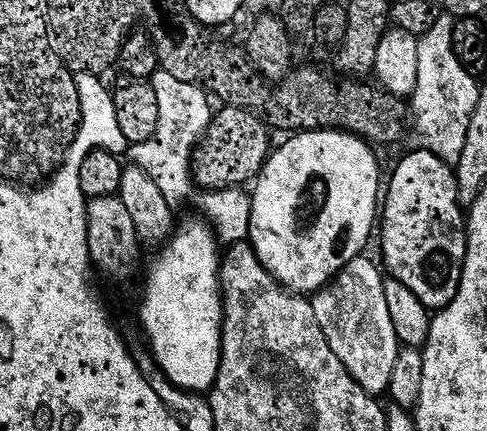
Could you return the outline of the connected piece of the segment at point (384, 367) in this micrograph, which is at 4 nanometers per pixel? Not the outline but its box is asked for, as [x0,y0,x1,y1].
[310,256,401,396]

